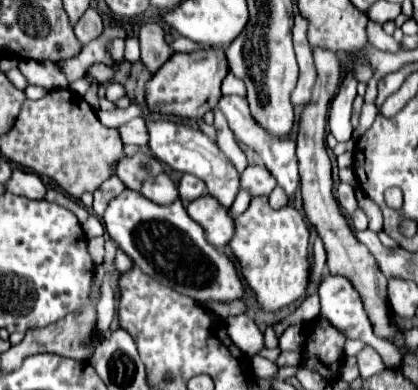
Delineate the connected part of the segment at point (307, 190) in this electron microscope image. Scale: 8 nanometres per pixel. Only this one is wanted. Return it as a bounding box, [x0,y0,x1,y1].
[298,48,402,350]

